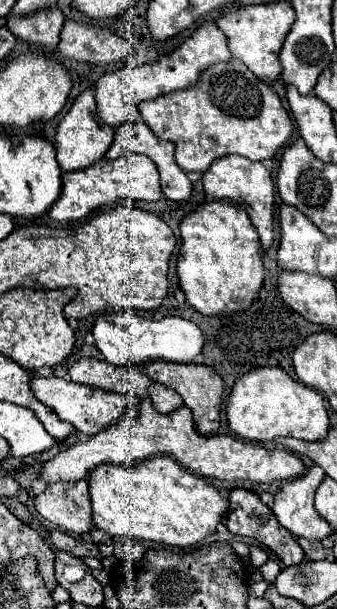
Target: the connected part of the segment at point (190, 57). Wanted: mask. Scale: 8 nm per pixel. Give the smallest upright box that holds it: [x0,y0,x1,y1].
[97,21,231,129]

